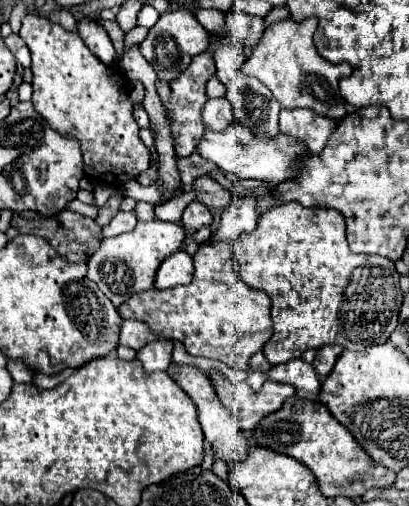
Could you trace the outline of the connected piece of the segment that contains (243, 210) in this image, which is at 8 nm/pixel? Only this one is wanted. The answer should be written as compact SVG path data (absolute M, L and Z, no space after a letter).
M249 196L241 200L233 200L225 208L221 224L213 232L213 240L235 244L241 234L247 234L257 226L257 220L259 220L259 214L255 210L255 200L251 200Z

